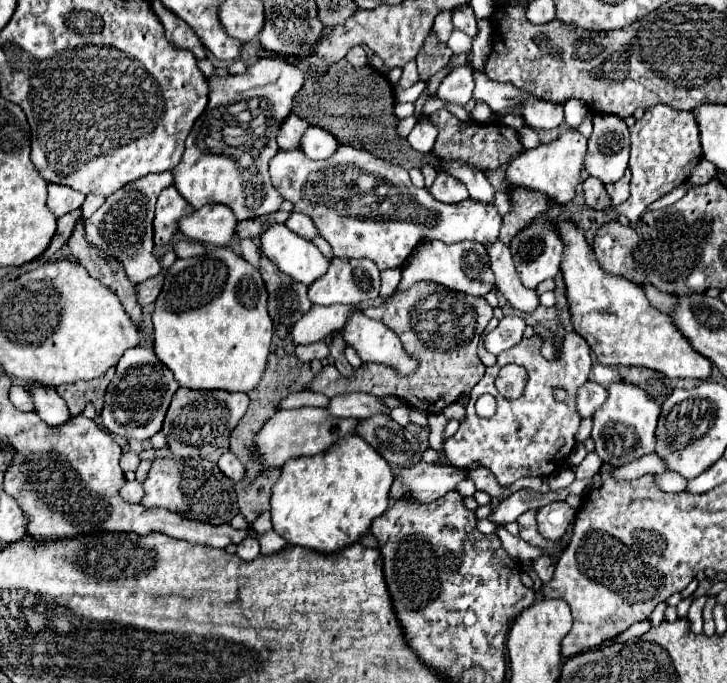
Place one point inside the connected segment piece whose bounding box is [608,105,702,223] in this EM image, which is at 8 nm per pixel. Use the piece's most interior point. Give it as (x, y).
(664, 145)

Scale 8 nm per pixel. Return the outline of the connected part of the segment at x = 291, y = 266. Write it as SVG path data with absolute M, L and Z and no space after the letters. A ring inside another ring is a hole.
M272 225L262 235L264 255L292 279L312 285L330 265L330 259L308 239L292 233L286 225Z

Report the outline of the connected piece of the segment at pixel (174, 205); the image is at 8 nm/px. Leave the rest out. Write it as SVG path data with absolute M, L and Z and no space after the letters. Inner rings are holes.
M170 185L166 187L160 197L158 197L158 205L156 205L156 217L154 217L154 243L158 247L164 247L172 241L172 235L178 231L176 221L184 215L188 215L190 211L194 211L186 199L182 199L182 195Z

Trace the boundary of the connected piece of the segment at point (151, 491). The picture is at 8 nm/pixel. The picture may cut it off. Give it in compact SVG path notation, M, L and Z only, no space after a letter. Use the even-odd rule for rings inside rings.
M162 457L152 461L152 469L142 483L144 507L164 507L186 519L222 525L230 523L238 515L238 503L234 493L234 483L222 475L216 463L208 459L182 459L182 457Z

